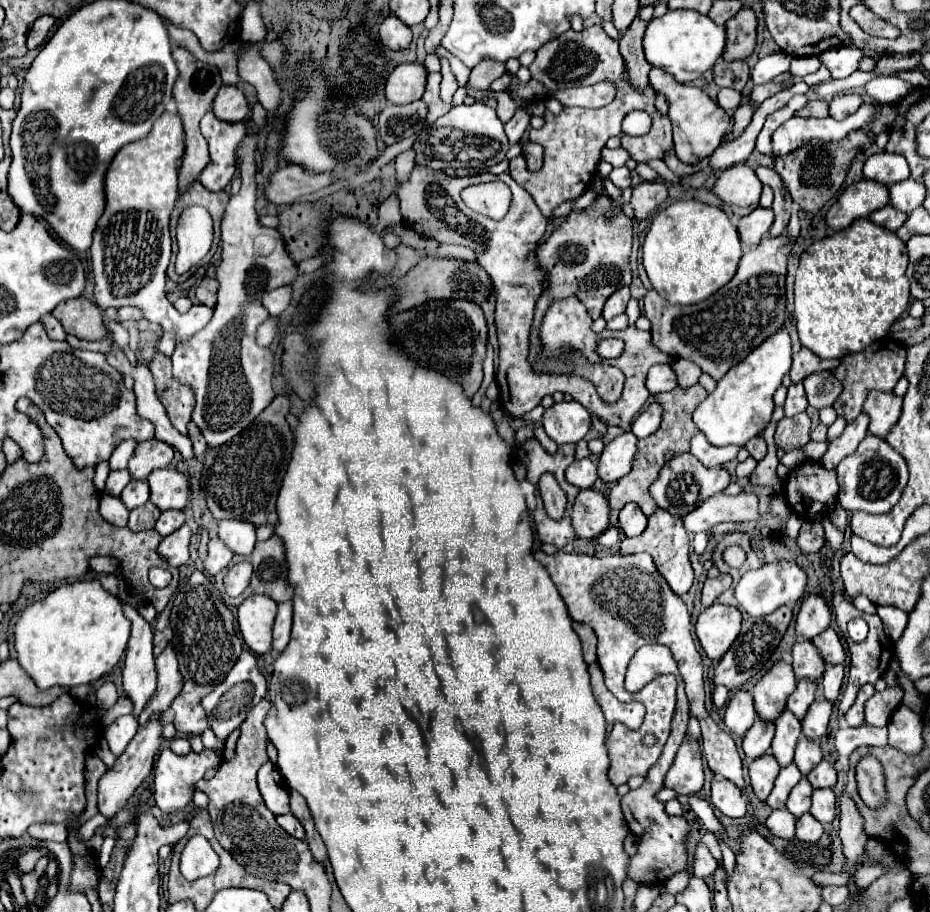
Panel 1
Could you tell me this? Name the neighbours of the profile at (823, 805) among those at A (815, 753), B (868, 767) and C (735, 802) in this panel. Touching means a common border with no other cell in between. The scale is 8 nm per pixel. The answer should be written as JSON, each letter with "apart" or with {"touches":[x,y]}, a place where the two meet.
{"A":"apart","B":"apart","C":"apart"}

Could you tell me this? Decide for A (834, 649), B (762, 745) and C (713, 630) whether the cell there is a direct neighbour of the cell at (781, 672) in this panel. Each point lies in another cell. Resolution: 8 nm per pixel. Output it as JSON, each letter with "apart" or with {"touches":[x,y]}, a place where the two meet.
{"A":"apart","B":{"touches":[764,719]},"C":"apart"}

